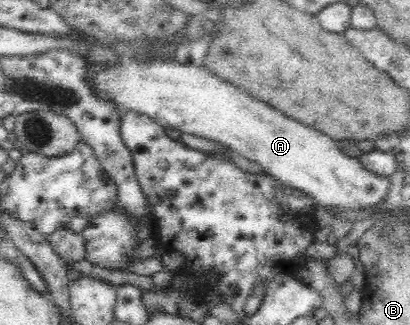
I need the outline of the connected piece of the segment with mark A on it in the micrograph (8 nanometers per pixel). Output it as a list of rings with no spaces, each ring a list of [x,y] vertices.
[[[125,57],[115,63],[93,63],[87,61],[86,72],[95,97],[110,102],[118,116],[126,112],[146,115],[165,129],[177,129],[183,134],[202,137],[220,143],[232,152],[236,152],[251,162],[262,166],[264,173],[276,178],[288,187],[306,192],[321,207],[346,207],[346,209],[362,209],[376,207],[388,193],[386,177],[377,176],[368,171],[358,157],[348,156],[338,148],[338,140],[320,133],[314,127],[286,117],[282,112],[267,103],[253,99],[248,93],[229,82],[219,79],[217,75],[192,64],[182,65],[175,59],[155,58],[149,61]]]

